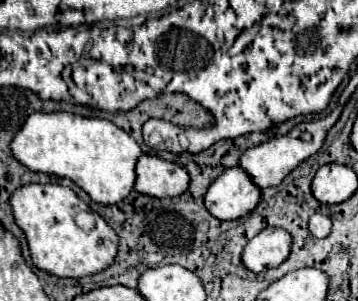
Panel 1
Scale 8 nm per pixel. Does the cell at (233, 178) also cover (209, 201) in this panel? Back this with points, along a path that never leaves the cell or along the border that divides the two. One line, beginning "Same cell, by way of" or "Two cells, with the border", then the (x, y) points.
Same cell, by way of (222, 194)

